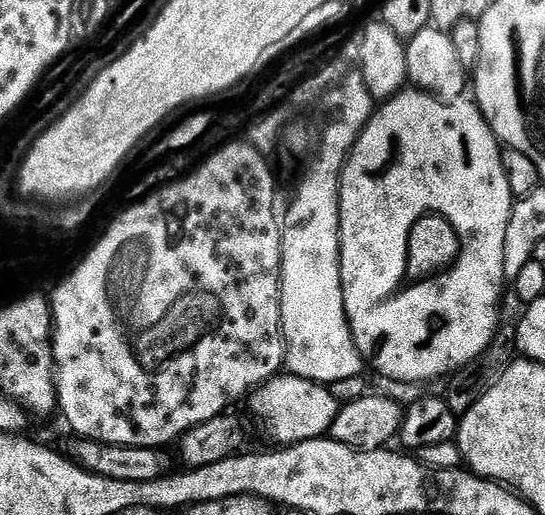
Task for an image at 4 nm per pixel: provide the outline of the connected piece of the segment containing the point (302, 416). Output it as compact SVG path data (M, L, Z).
M279 375L270 378L254 390L249 398L250 409L258 416L260 424L266 428L268 436L278 447L295 445L301 441L315 441L329 434L332 423L340 408L340 401L333 397L327 386L316 381L293 375Z

